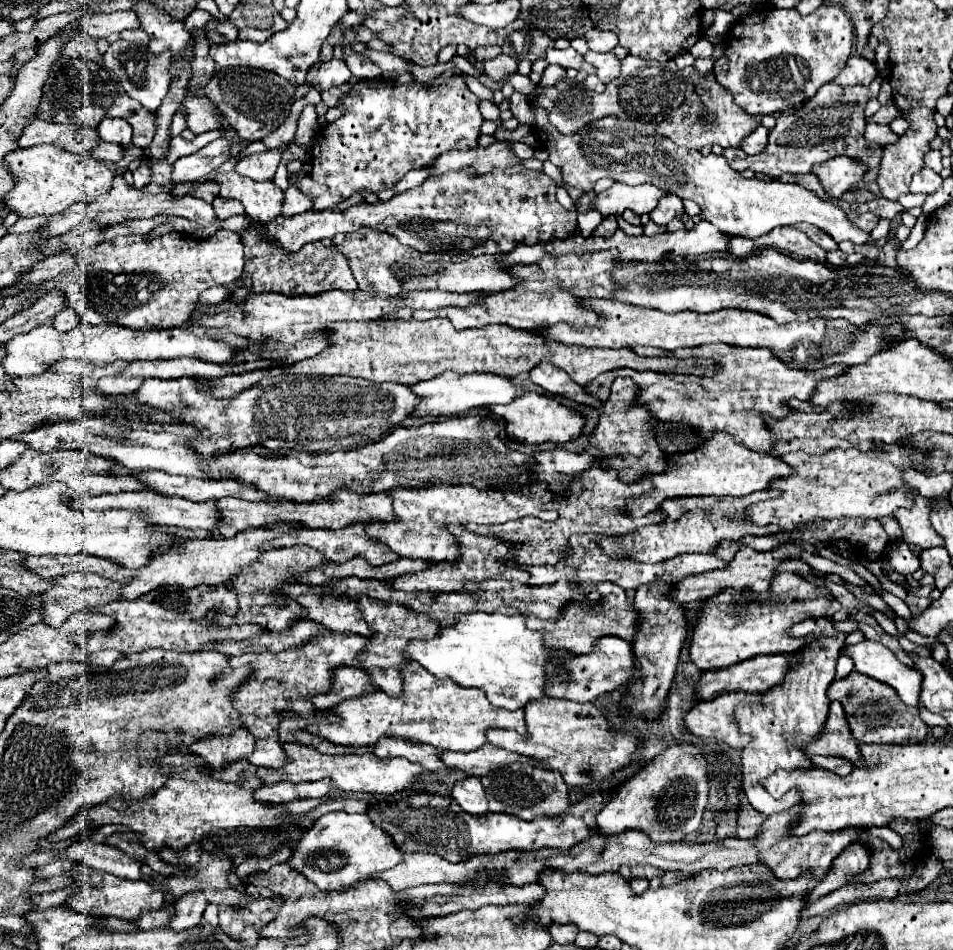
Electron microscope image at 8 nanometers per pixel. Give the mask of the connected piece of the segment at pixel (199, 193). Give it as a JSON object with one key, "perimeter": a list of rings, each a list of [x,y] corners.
{"perimeter":[[[208,183],[208,185],[198,185],[196,191],[190,193],[192,197],[198,197],[198,199],[204,199],[206,203],[212,203],[212,199],[218,197],[218,187],[216,183]]]}

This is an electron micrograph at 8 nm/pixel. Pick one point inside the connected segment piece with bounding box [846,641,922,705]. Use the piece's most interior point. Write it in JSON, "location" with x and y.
{"location":[870,658]}

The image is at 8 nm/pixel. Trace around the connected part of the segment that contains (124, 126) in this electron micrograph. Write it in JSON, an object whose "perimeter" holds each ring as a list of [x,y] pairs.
{"perimeter":[[[102,119],[100,125],[96,127],[100,139],[110,141],[110,143],[118,143],[122,147],[128,147],[132,143],[132,131],[130,131],[130,123],[126,123],[124,119]]]}

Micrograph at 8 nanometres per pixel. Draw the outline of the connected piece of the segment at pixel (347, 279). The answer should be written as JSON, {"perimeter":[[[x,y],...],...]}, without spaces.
{"perimeter":[[[254,229],[240,233],[240,239],[242,239],[242,245],[244,245],[244,253],[246,253],[244,273],[250,275],[252,289],[236,287],[232,291],[228,301],[236,307],[242,307],[244,297],[248,293],[276,291],[276,293],[282,293],[282,295],[298,297],[298,295],[320,295],[320,293],[326,293],[326,291],[332,291],[332,289],[344,289],[344,291],[356,289],[356,281],[354,281],[352,271],[348,267],[348,259],[342,253],[338,253],[334,245],[326,247],[318,241],[318,243],[308,243],[298,253],[288,253],[288,251],[280,249],[278,245],[272,245],[270,241],[266,241],[260,235],[260,231],[254,231]]]}

